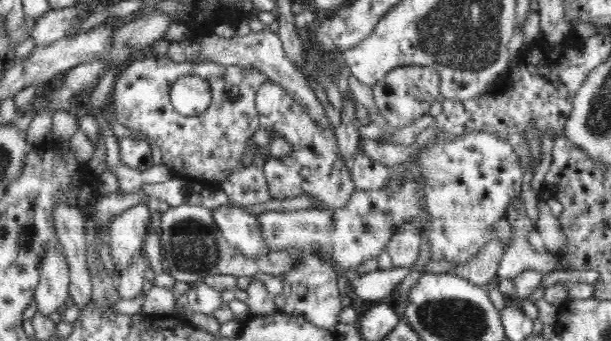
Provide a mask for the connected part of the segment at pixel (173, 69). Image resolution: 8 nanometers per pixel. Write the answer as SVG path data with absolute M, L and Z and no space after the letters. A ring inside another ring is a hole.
M161 54L158 55L152 55L149 58L138 60L135 62L131 62L128 65L125 65L123 68L120 68L118 71L118 80L115 81L115 92L113 97L113 105L115 106L115 113L117 117L117 121L120 123L120 125L124 125L124 127L127 127L128 129L132 130L137 135L140 135L144 139L146 139L152 147L159 149L160 153L162 155L163 164L168 166L170 168L171 177L176 178L187 178L187 179L196 179L200 180L202 182L207 183L222 183L234 170L237 170L238 168L245 168L246 166L258 166L261 169L263 169L263 165L265 164L265 158L255 156L254 160L250 161L248 164L242 164L240 159L245 154L247 149L249 147L252 147L252 143L250 143L250 140L254 133L260 129L261 125L257 118L256 109L255 109L255 94L259 90L262 85L266 84L266 81L269 81L269 77L262 73L260 70L254 68L254 66L240 66L240 65L231 65L231 66L225 66L220 65L214 62L199 62L199 63L188 63L188 62L182 62L178 63L175 61L172 61L168 57L164 57ZM186 75L196 75L198 77L201 77L204 79L204 81L208 82L208 85L211 87L211 102L210 105L207 107L206 111L204 113L200 113L200 115L195 115L192 118L186 118L182 117L181 113L178 113L171 104L171 99L169 98L169 92L171 91L172 85L174 85L174 81L176 79L180 79L180 77L186 77Z

